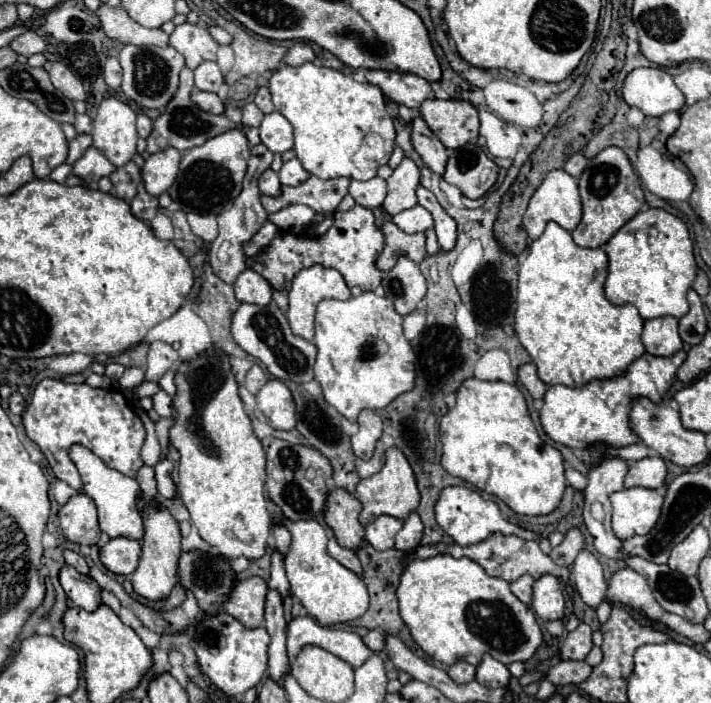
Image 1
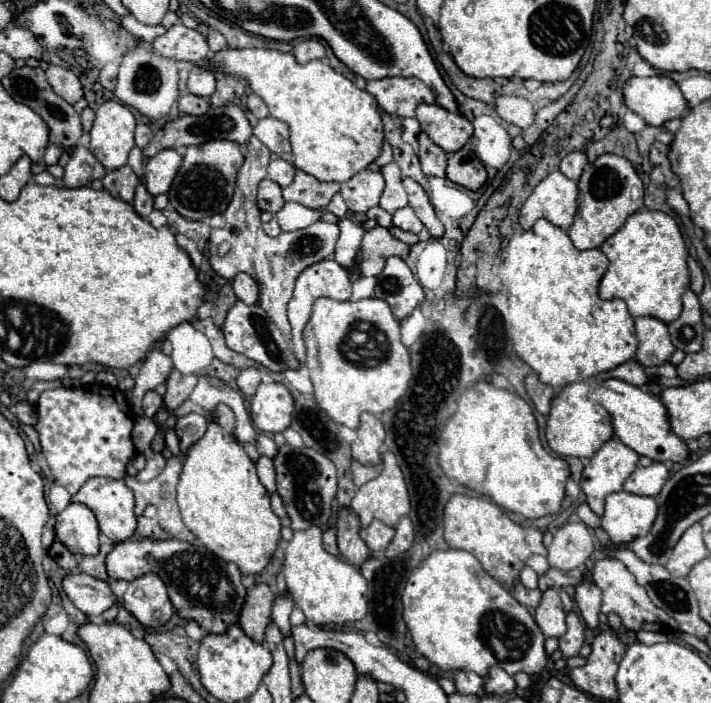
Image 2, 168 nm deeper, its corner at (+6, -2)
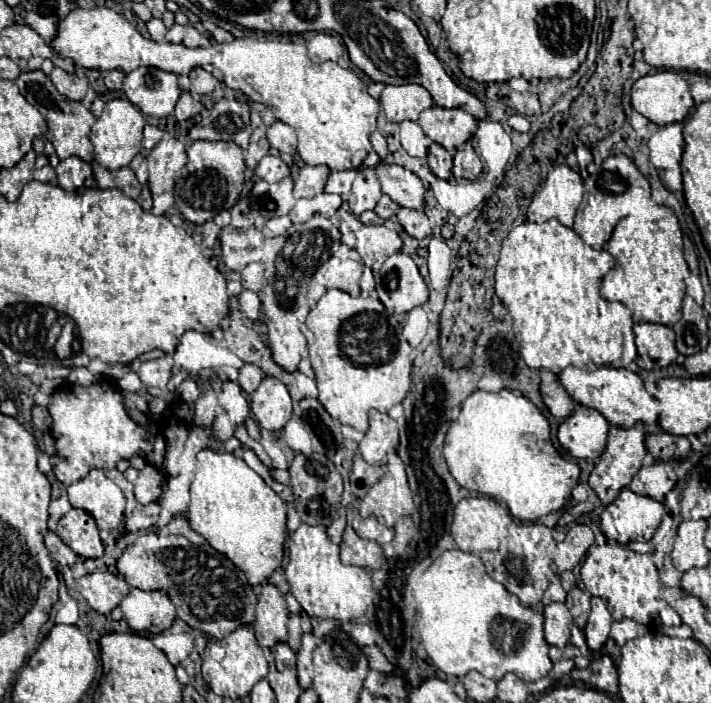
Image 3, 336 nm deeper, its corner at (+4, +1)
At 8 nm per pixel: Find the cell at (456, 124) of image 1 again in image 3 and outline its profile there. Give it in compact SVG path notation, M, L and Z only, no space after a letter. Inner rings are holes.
M431 107L421 113L417 123L433 143L447 151L461 147L473 137L477 129L475 117L471 117L463 109Z

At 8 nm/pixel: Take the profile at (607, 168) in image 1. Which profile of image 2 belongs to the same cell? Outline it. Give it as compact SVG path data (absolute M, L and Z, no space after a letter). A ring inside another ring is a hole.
M601 154L593 164L583 170L579 178L579 210L573 226L567 230L571 242L579 250L599 248L611 234L615 234L627 220L643 208L643 182L633 164L617 154Z

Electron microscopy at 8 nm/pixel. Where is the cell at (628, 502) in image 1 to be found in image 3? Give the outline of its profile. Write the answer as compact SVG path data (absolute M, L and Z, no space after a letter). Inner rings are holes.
M623 489L619 497L605 507L601 515L601 531L609 541L651 541L663 521L665 505Z

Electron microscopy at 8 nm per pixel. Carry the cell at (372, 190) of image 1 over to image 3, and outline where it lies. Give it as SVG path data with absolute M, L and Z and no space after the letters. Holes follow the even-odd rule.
M361 167L361 169L357 169L357 179L353 183L351 193L345 197L345 201L351 209L351 213L359 215L367 209L375 209L381 195L383 193L381 193L379 181L375 177L375 171L367 169L367 167Z

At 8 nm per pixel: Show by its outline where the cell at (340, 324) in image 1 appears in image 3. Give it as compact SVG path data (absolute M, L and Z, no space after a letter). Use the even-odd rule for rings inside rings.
M329 289L317 305L309 311L309 317L303 325L303 335L309 347L309 361L315 371L319 401L325 411L337 419L341 425L349 425L361 433L369 429L369 411L377 409L387 413L393 405L401 403L411 387L411 347L403 339L399 325L385 311L381 301L373 297L353 297L341 289Z

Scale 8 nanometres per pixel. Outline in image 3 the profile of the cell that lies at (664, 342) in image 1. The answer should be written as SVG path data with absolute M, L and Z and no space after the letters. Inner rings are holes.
M635 323L633 335L637 345L635 363L641 369L663 369L671 365L679 355L675 349L675 333L671 327L655 323Z

